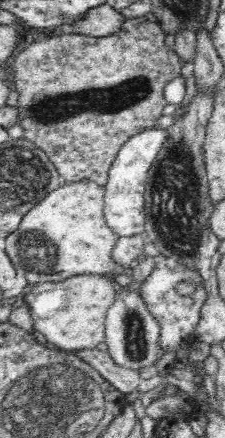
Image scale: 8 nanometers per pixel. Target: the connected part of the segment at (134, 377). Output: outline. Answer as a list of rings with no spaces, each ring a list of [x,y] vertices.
[[[85,349],[83,352],[77,352],[83,361],[88,362],[97,372],[112,384],[117,390],[127,394],[135,392],[142,377],[135,369],[123,367],[109,355],[109,351],[101,351],[98,349]]]

